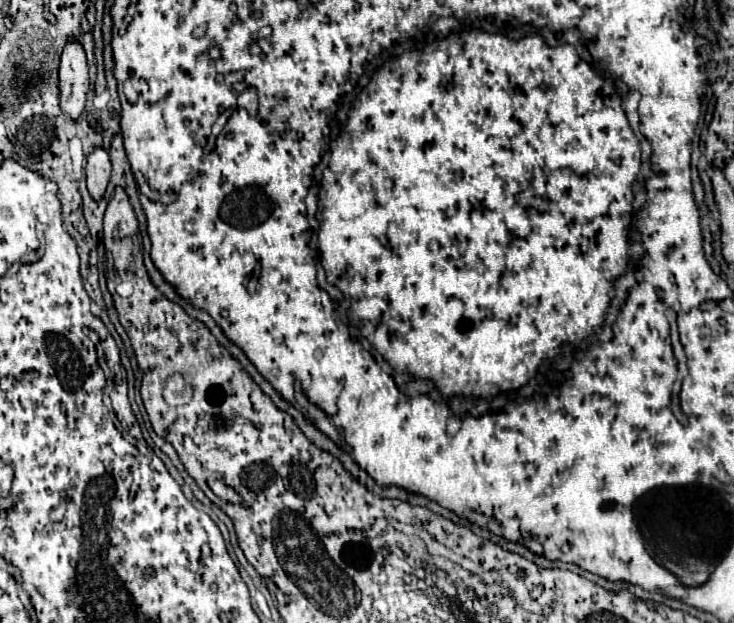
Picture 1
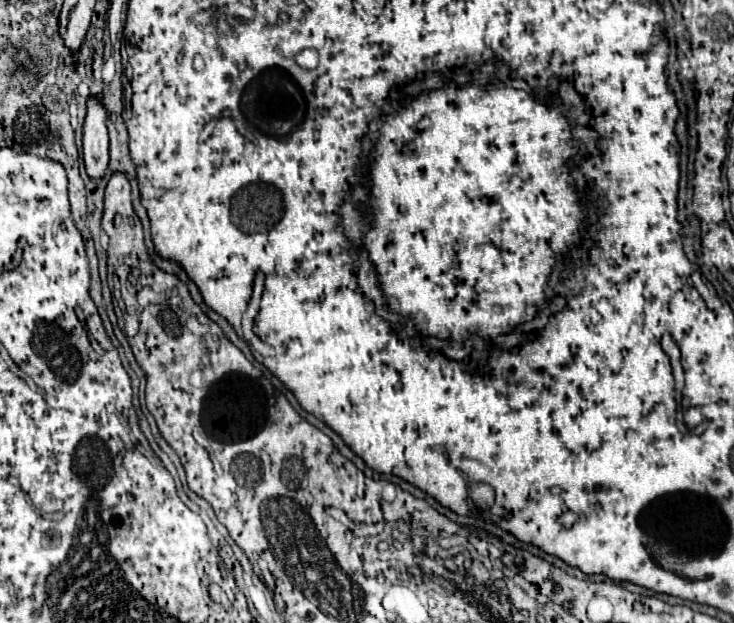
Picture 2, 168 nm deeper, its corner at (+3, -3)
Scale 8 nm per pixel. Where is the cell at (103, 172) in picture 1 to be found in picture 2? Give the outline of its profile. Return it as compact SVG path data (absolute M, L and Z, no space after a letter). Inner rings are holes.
M88 100L88 114L84 120L84 166L86 174L100 180L108 170L108 132L106 110L98 100Z

